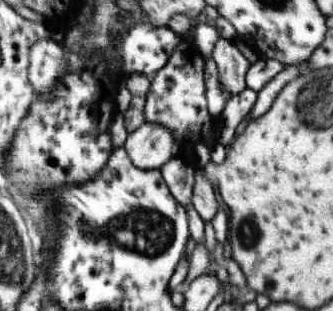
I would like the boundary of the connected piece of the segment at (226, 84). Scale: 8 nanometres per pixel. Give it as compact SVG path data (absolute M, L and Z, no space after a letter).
M217 36L210 59L215 63L221 89L231 96L241 93L245 88L243 75L251 64L243 58L233 41Z

